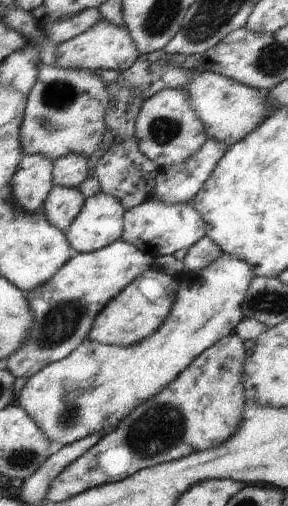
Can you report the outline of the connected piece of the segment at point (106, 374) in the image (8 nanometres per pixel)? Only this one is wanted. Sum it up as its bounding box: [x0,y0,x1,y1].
[16,253,253,448]

